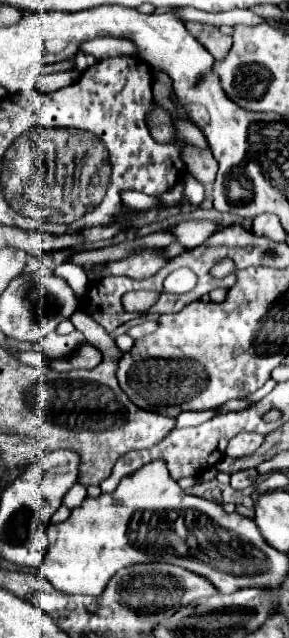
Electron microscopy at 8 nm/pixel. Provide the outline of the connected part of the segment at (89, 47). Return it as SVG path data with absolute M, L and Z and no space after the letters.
M95 38L83 44L81 52L101 58L113 58L113 56L137 56L137 46L127 38Z

